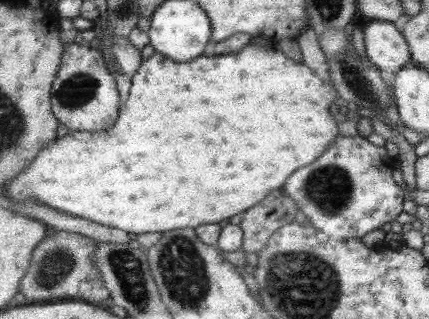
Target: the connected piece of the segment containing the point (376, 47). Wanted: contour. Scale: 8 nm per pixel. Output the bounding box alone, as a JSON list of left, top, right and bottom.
[364,20,412,77]

